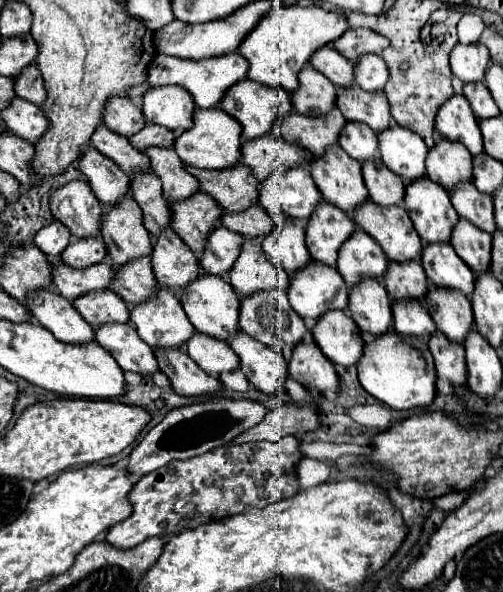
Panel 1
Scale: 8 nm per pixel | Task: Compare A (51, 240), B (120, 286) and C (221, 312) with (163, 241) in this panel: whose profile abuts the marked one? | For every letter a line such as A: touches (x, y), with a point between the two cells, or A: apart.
A: apart
B: touches (152, 271)
C: touches (191, 281)

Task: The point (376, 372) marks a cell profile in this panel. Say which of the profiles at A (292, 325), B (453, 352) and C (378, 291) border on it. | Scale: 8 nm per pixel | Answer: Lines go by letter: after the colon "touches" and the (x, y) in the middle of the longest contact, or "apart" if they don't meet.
A: apart
B: touches (433, 359)
C: touches (384, 332)

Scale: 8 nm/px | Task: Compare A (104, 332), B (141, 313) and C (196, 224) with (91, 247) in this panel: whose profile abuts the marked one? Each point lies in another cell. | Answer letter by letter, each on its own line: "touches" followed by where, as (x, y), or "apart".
A: apart
B: apart
C: apart

